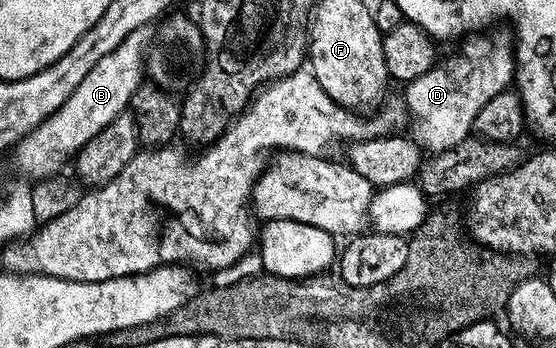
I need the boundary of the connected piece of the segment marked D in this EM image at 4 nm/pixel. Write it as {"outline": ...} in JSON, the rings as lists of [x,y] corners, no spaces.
{"outline":[[[504,31],[476,33],[459,44],[460,52],[445,61],[444,67],[431,67],[422,77],[410,81],[403,88],[403,106],[407,114],[416,118],[410,130],[411,138],[425,152],[445,151],[469,138],[474,131],[474,117],[498,93],[509,90],[516,74],[514,39]]]}

